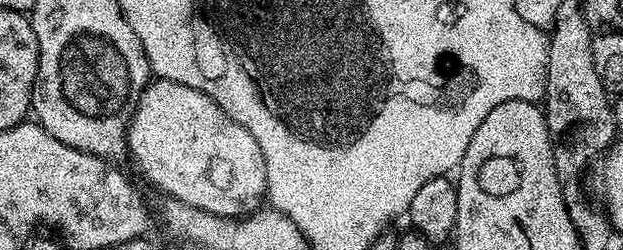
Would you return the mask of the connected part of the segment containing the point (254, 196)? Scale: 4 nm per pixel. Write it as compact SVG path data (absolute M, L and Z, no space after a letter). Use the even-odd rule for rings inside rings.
M151 79L142 92L138 108L134 111L134 119L130 121L126 142L129 155L134 155L147 182L166 192L162 194L169 199L231 218L245 218L259 211L267 199L264 154L256 138L252 138L252 134L248 134L240 122L228 118L228 114L224 114L224 110L220 110L220 106L216 106L208 94L192 90L192 86L171 80Z

